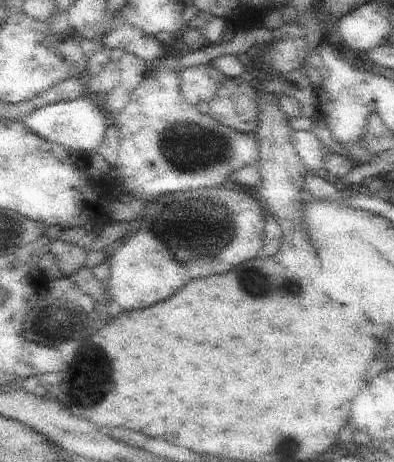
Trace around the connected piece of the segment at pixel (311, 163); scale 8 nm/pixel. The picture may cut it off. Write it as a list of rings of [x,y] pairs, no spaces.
[[[294,131],[293,141],[308,172],[326,174],[324,156],[327,150],[321,143],[322,139],[310,131]]]

